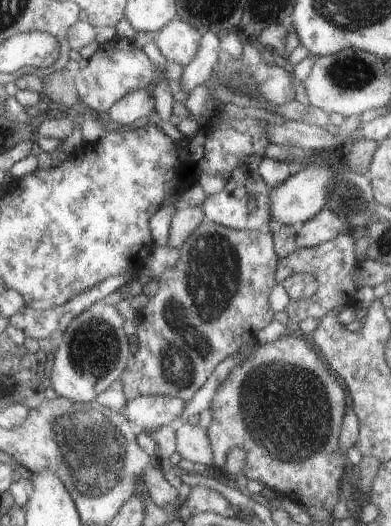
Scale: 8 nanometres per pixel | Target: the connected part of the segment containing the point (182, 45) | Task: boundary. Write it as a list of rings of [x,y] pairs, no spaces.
[[[173,18],[152,33],[151,39],[167,62],[185,66],[195,56],[201,34],[190,24]]]

